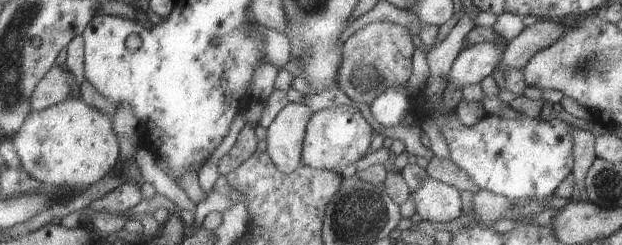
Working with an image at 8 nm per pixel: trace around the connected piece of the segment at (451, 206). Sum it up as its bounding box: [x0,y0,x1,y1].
[413,177,465,223]

